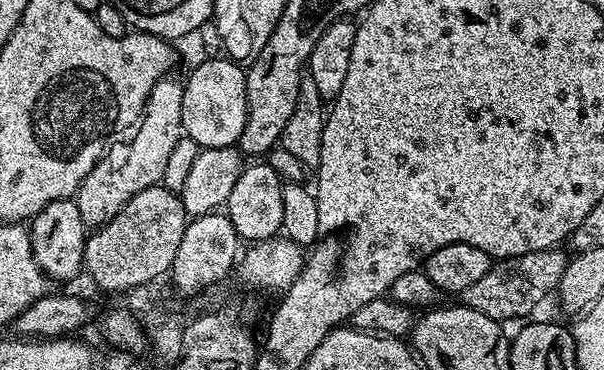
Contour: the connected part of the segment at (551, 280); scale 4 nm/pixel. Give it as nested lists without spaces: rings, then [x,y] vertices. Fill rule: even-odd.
[[[551,247],[492,263],[489,272],[481,276],[481,280],[477,280],[472,287],[465,288],[465,292],[459,295],[462,305],[476,308],[500,323],[530,317],[529,314],[558,289],[569,261],[568,254],[562,250],[560,247]]]

